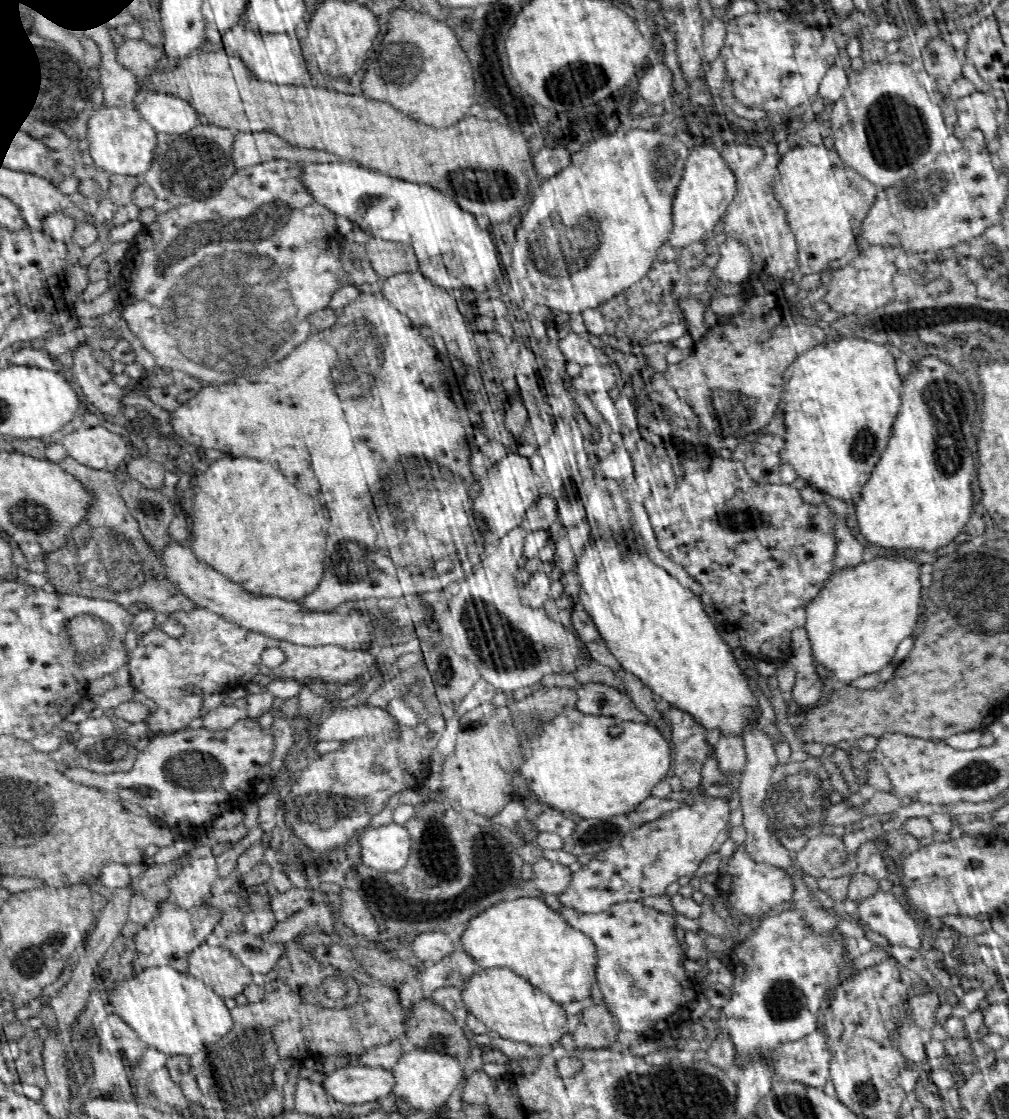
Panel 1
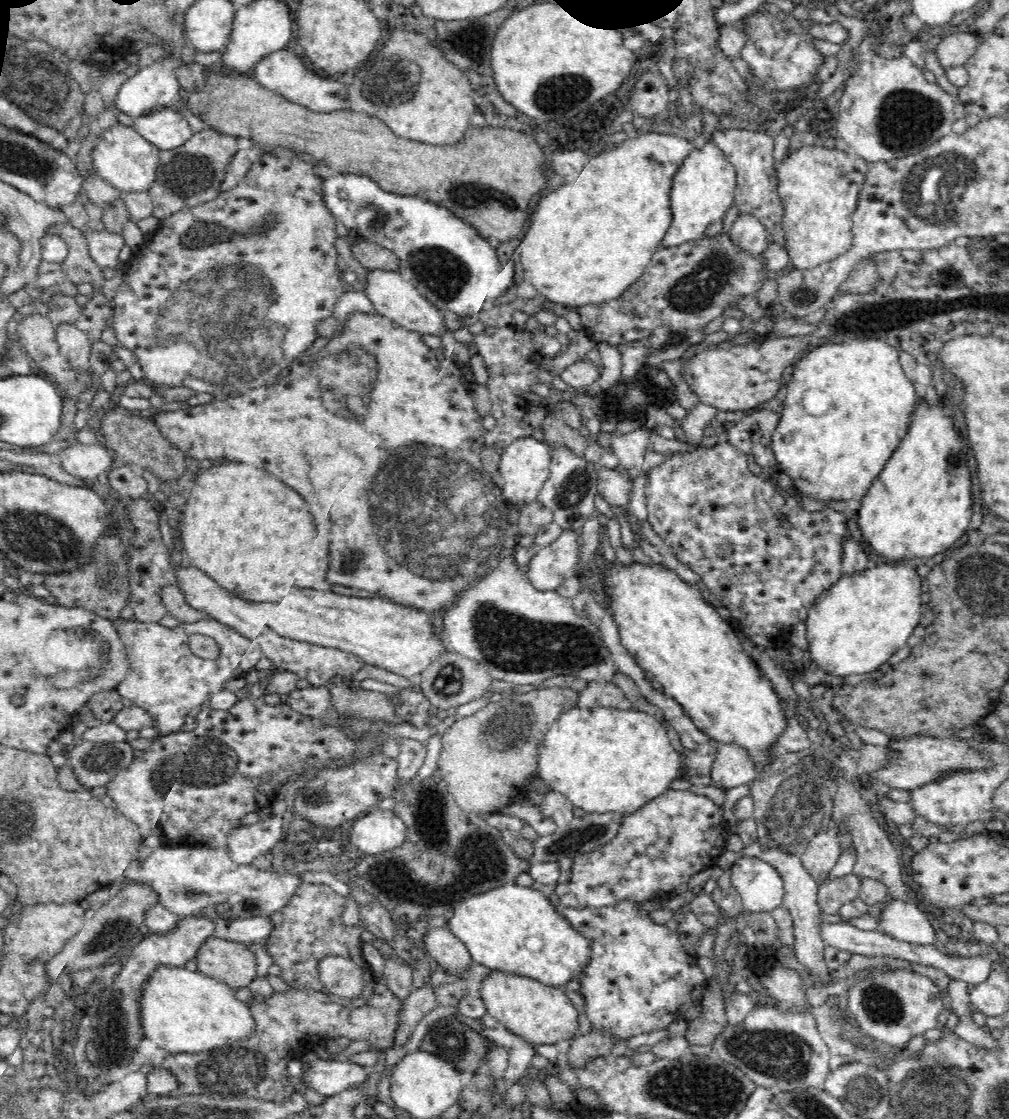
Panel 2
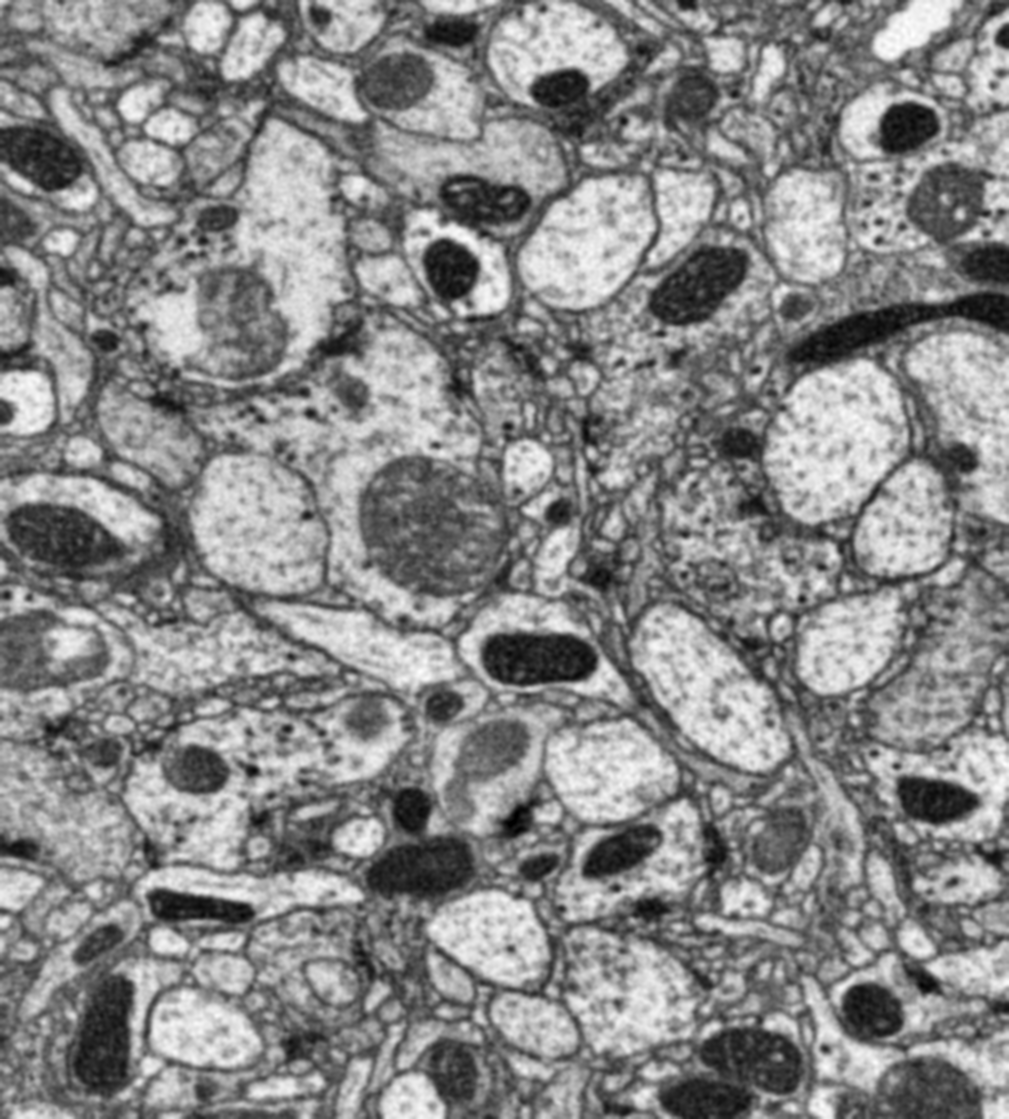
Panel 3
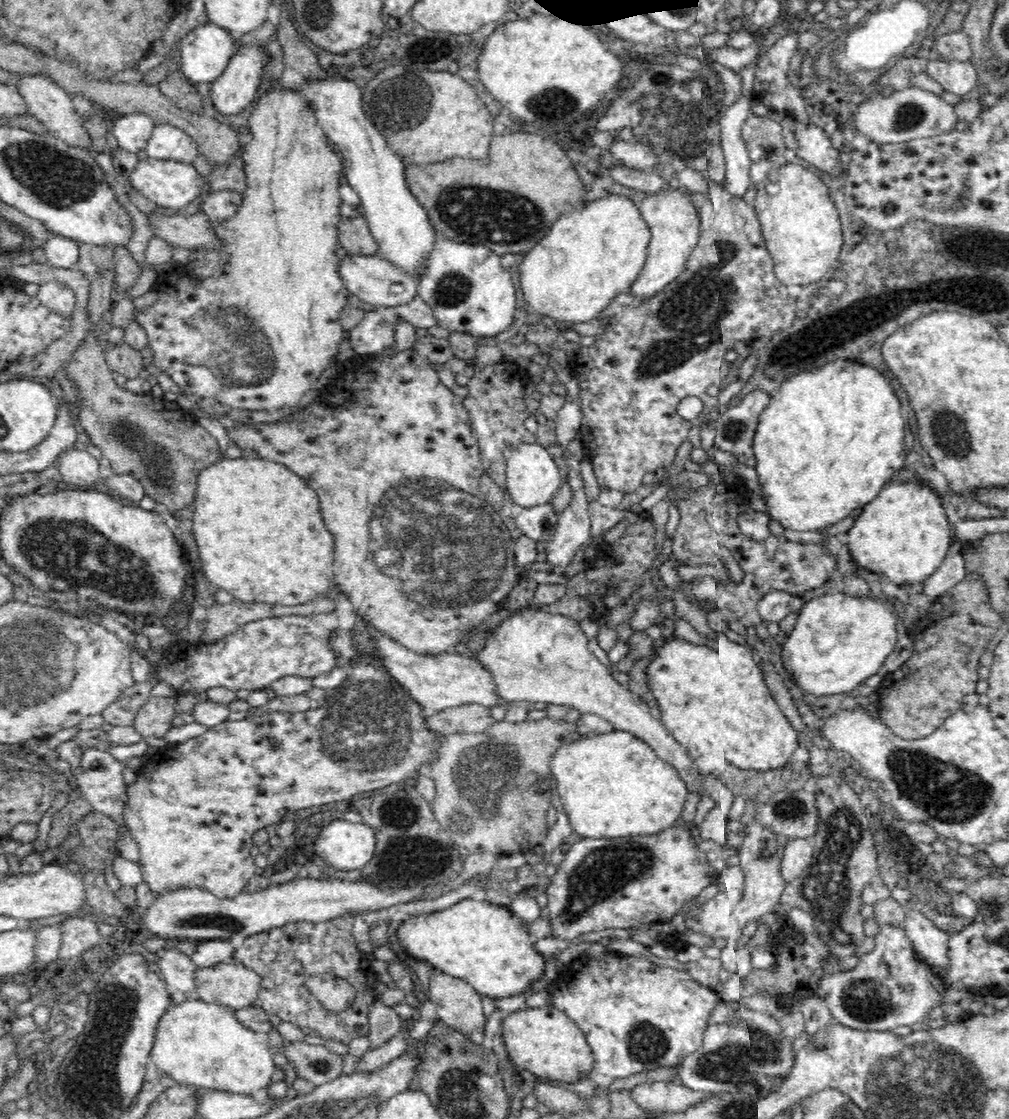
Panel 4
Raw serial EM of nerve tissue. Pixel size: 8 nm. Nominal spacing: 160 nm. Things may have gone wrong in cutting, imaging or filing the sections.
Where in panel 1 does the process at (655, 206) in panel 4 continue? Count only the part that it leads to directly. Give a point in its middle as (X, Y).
(708, 187)

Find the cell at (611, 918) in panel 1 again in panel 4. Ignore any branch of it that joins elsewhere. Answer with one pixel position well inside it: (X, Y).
(640, 1017)

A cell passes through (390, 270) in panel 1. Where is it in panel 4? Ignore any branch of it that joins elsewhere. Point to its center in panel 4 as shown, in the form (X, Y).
(355, 238)

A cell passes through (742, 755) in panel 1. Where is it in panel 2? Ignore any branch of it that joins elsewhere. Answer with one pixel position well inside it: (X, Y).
(733, 768)

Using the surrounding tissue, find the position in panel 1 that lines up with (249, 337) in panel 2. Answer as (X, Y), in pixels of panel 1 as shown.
(255, 328)

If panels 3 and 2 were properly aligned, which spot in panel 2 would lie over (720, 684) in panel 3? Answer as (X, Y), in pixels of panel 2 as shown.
(726, 675)

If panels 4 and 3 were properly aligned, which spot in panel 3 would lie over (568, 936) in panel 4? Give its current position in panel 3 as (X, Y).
(567, 925)

